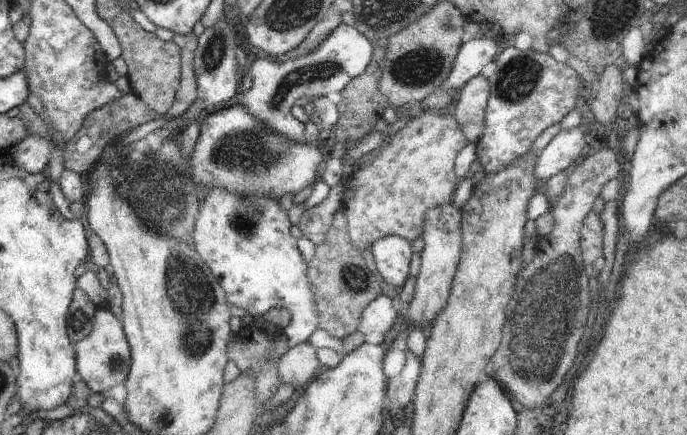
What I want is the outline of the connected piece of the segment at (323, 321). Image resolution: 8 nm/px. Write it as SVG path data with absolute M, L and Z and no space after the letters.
M344 208L336 211L333 216L332 226L327 232L326 238L315 247L314 258L307 264L307 279L318 310L320 329L325 330L331 337L343 339L357 332L363 310L381 293L380 282L383 278L377 271L372 272L364 257L356 250L348 234L348 223L344 214Z

